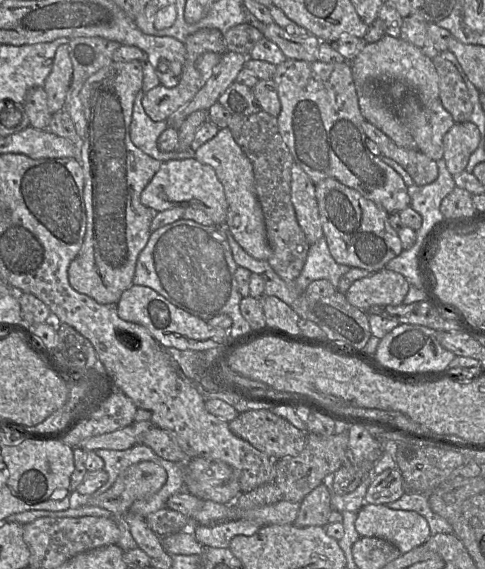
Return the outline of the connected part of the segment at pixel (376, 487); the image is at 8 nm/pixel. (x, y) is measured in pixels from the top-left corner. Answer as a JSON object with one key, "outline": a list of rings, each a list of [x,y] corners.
{"outline":[[[386,469],[376,475],[365,494],[365,503],[386,505],[398,500],[405,493],[405,483],[400,471]]]}

